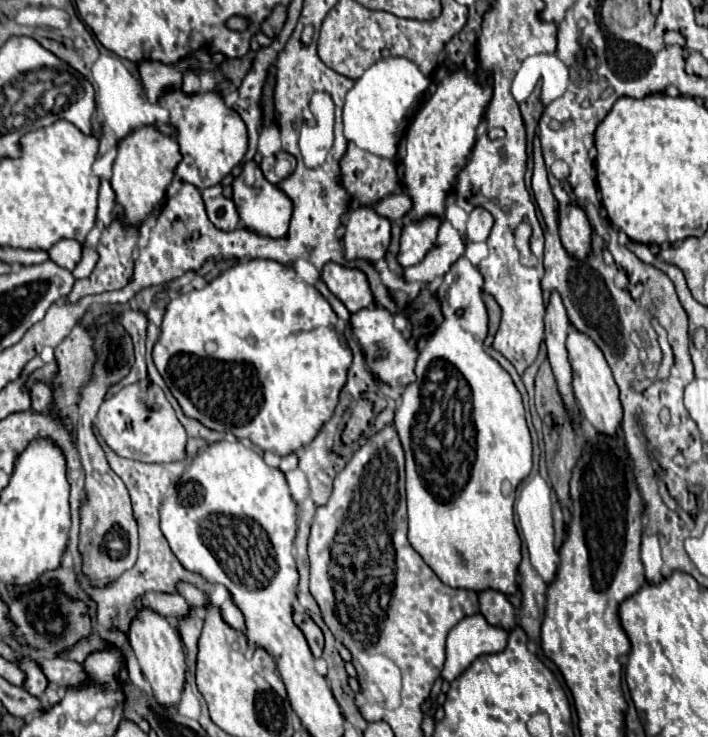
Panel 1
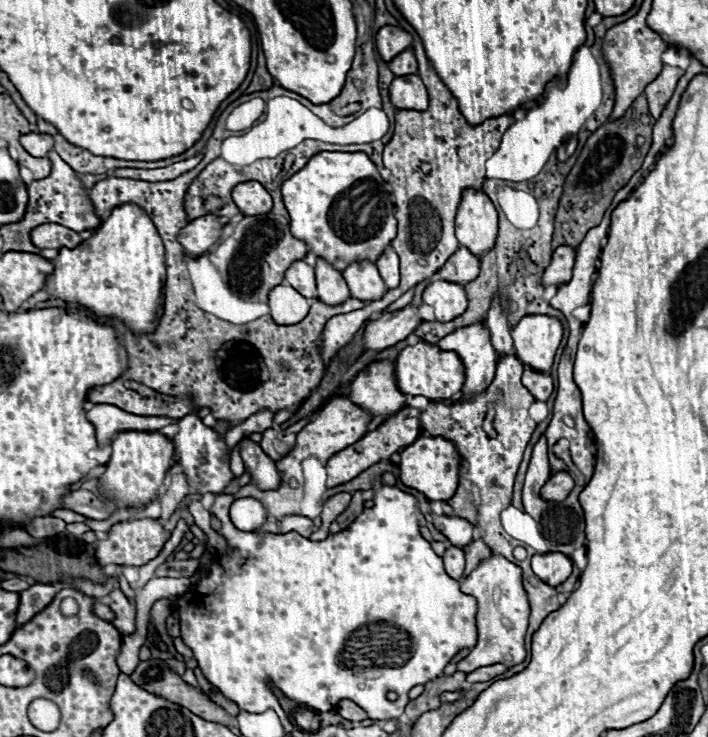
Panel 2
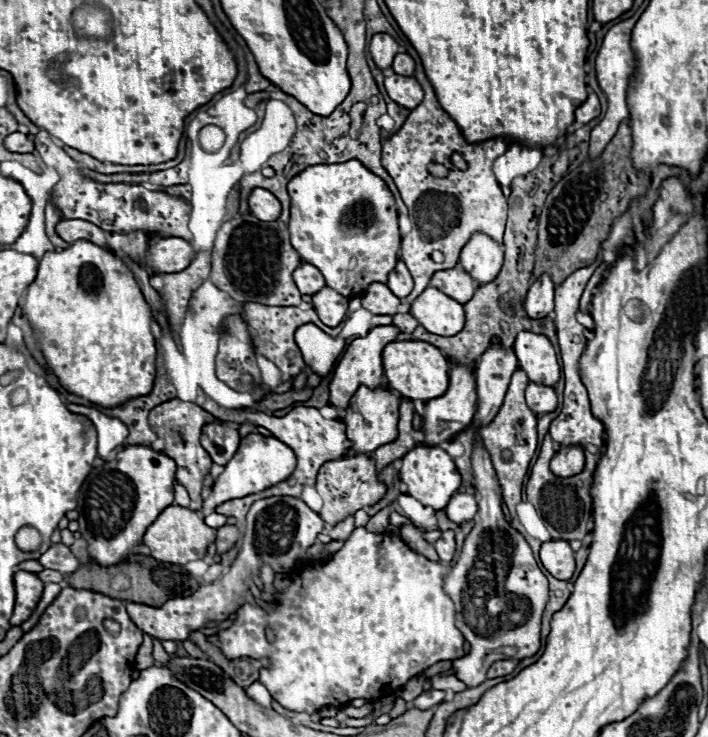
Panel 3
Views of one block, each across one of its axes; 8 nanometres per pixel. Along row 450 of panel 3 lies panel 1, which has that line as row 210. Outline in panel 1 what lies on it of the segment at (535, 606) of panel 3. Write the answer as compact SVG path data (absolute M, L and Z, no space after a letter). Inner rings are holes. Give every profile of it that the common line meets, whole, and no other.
M476 206L472 212L470 212L470 218L468 218L468 230L466 230L466 238L470 242L482 242L488 238L490 230L492 230L492 224L494 224L494 218L492 214L482 208L482 206Z

